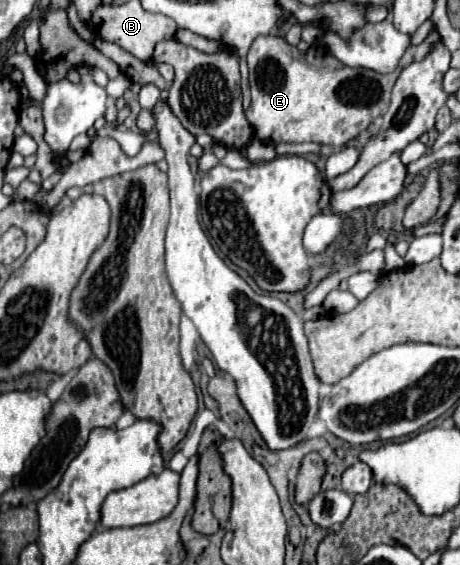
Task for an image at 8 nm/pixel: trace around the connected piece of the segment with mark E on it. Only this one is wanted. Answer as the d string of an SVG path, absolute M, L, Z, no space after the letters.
M433 30L423 44L407 48L397 72L379 74L365 68L349 68L331 54L323 54L323 50L319 54L319 48L301 54L279 36L257 36L247 54L251 82L251 106L245 110L247 122L253 126L255 136L269 144L317 142L345 146L349 140L357 138L371 120L387 112L391 88L399 72L411 62L425 58L437 38L439 34Z

